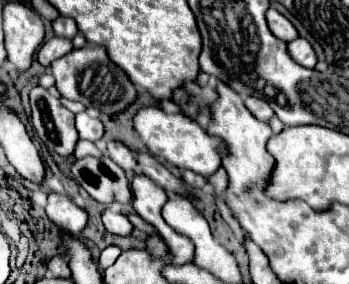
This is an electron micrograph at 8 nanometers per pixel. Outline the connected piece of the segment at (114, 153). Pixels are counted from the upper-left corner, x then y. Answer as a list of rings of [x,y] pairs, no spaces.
[[[109,142],[109,144],[107,144],[107,156],[109,156],[113,162],[117,162],[117,166],[121,166],[127,174],[133,174],[137,162],[135,162],[131,150],[129,150],[125,144],[121,144],[121,142]]]

